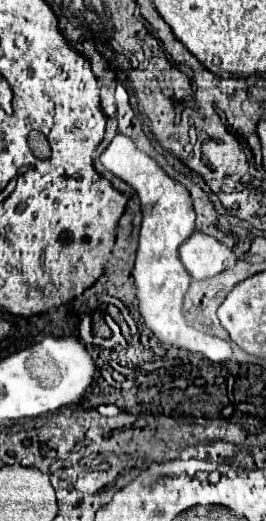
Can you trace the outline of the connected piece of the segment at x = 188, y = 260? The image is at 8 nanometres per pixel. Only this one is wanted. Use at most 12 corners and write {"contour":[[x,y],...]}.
{"contour":[[195,231],[179,257],[193,279],[209,279],[237,263],[235,253]]}

